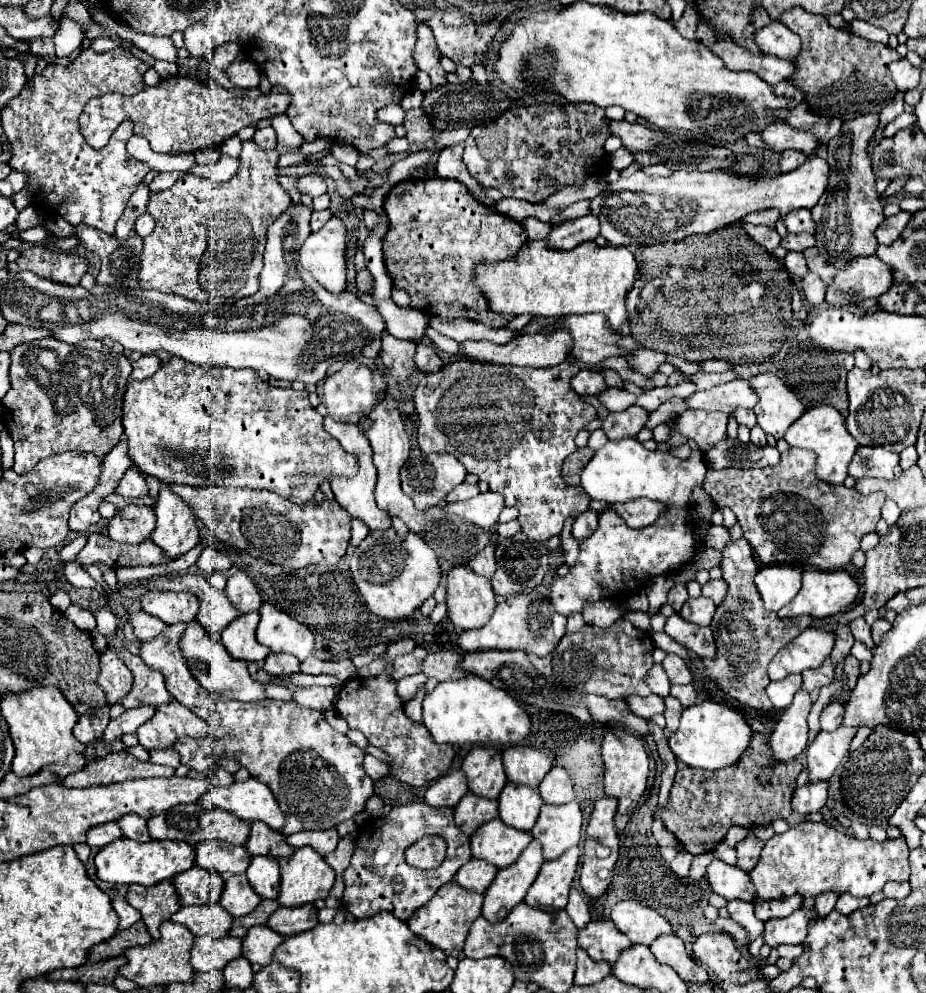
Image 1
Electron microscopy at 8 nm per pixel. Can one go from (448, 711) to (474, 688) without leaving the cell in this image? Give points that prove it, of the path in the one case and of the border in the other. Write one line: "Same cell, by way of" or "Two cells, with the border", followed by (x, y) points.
Same cell, by way of (459, 696)

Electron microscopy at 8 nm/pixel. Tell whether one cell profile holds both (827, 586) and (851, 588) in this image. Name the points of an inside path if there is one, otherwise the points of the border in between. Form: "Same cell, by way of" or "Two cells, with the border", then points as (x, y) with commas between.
Same cell, by way of (840, 580)

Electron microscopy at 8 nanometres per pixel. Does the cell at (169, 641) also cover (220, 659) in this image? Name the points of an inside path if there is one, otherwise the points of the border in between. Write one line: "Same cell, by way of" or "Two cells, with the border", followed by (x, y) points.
Two cells, with the border (186, 624), (186, 629), (180, 638), (181, 653), (185, 656), (185, 661), (191, 675), (202, 685), (202, 688), (218, 696)

